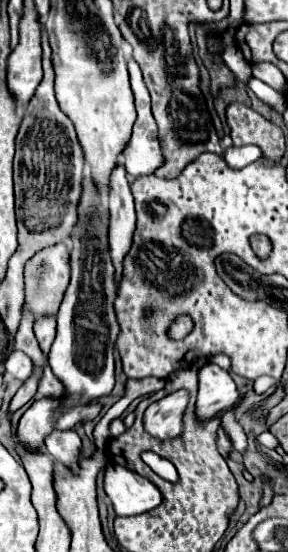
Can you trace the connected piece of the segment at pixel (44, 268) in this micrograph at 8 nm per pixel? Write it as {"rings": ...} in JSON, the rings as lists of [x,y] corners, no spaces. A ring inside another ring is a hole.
{"rings":[[[64,243],[50,245],[48,249],[40,249],[34,253],[30,261],[24,265],[24,305],[22,311],[28,311],[38,317],[56,317],[58,305],[62,301],[64,289],[68,287],[68,247]]]}

